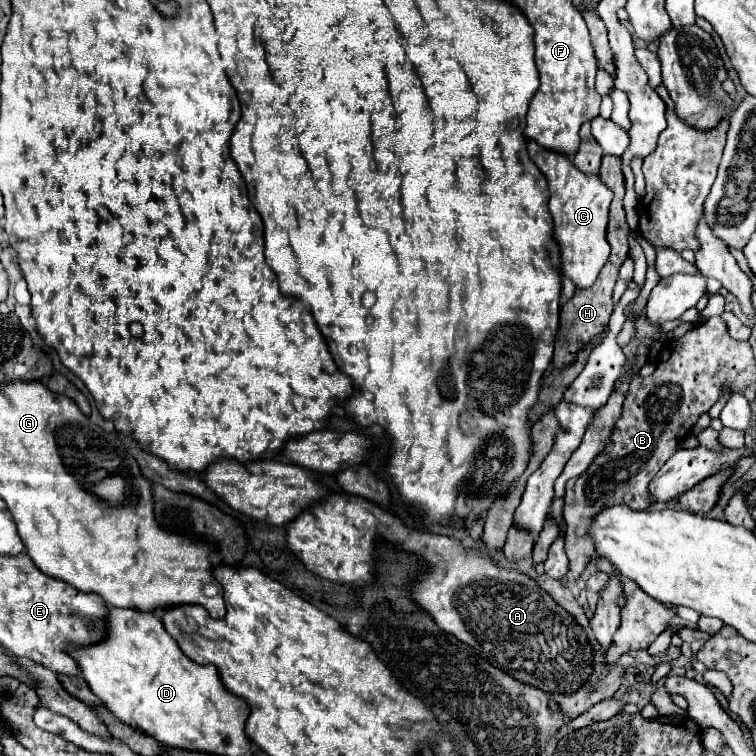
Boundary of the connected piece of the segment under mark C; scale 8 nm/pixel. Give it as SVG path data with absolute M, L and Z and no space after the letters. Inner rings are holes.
M528 141L528 155L540 167L548 179L550 189L550 213L554 219L554 237L560 243L562 275L570 277L576 287L590 287L602 265L610 257L610 245L606 241L608 207L612 203L612 191L600 181L600 175L584 175L568 155L544 149L536 141Z

